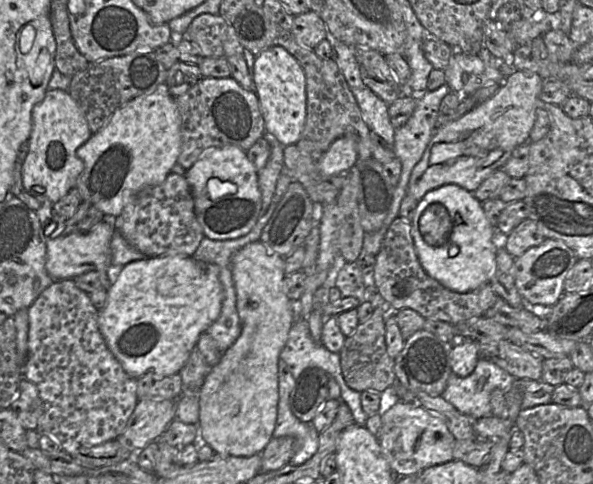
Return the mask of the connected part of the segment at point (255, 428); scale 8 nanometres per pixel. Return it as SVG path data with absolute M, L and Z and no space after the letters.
M255 241L238 250L231 259L237 311L242 330L237 340L212 367L198 392L201 440L221 456L250 457L261 454L273 438L278 412L278 361L294 322L294 302L284 292L284 257Z

